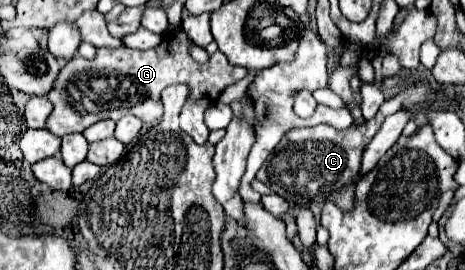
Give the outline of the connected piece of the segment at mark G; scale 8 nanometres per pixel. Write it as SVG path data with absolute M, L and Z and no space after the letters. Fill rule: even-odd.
M168 32L160 46L144 52L132 48L98 48L94 60L86 60L76 54L58 72L58 78L48 94L54 110L46 120L46 130L56 136L66 136L72 132L84 132L100 120L118 120L126 114L134 114L142 122L158 122L163 116L162 90L176 82L184 82L190 88L190 96L186 101L189 107L187 115L183 115L181 128L194 138L196 144L204 144L210 134L204 124L206 108L218 100L226 86L244 78L246 68L230 64L222 52L214 52L206 62L196 62L190 54L190 44L192 42L184 32ZM98 78L108 82L108 90L102 94L94 90L94 82Z

